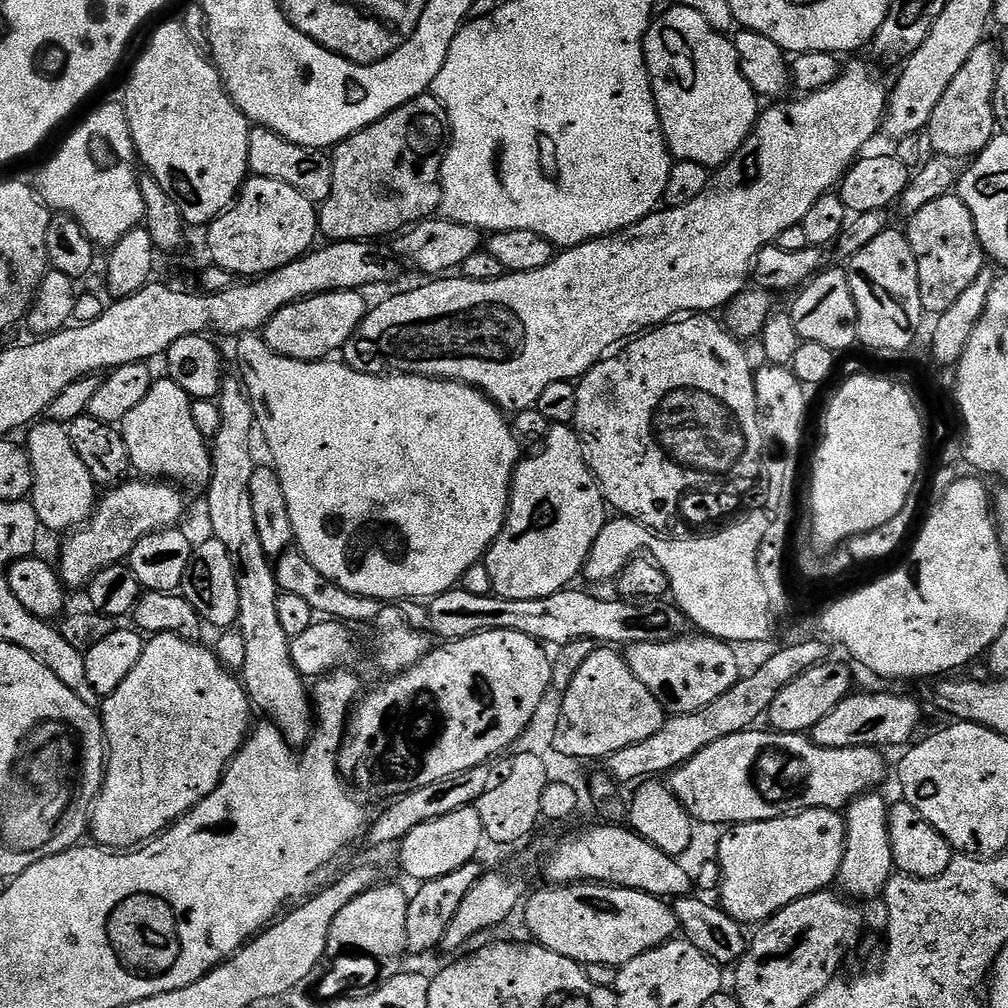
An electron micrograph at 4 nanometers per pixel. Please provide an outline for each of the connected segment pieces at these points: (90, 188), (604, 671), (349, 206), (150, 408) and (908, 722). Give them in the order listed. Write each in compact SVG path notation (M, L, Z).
M119 103L102 105L85 124L78 125L65 138L64 145L53 154L52 161L41 170L38 192L49 209L76 219L92 239L93 245L113 246L126 237L128 231L141 227L144 203L138 179L138 157L128 119Z
M612 646L597 647L596 652L582 662L578 674L574 674L574 682L570 682L570 690L566 690L559 701L560 717L556 720L556 737L552 744L562 755L573 756L576 760L599 761L623 750L625 746L634 746L634 742L646 742L650 734L656 733L664 725L666 713L658 698L654 698L654 694L650 694L650 690L646 690L638 678L634 678L627 659L616 652L619 651Z
M425 94L398 106L398 110L387 112L378 122L356 132L342 143L335 145L331 153L332 165L334 166L334 190L330 190L330 198L326 198L318 208L318 228L321 233L328 235L327 239L332 242L341 240L362 240L365 242L379 241L379 236L395 237L397 234L409 229L413 224L427 220L439 209L440 206L440 171L444 165L444 153L450 143L450 129L448 127L448 115L444 107L436 101L436 97Z
M167 378L157 379L146 398L142 398L142 402L138 402L138 406L134 406L134 410L130 410L130 414L120 421L118 427L124 436L132 467L141 477L171 482L185 489L203 489L210 482L210 444L198 426L194 426L192 402L192 397L182 390L182 386Z
M858 692L849 694L842 702L838 702L838 706L834 706L834 710L830 710L830 714L822 718L822 722L812 727L810 738L814 743L834 750L885 750L884 748L892 748L895 744L907 745L917 735L915 732L920 724L920 704L914 697L899 696L896 692Z

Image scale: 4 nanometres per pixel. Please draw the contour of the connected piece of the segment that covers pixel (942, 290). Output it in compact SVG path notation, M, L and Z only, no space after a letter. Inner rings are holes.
M949 194L942 198L934 198L934 202L922 206L918 214L907 217L906 223L906 235L914 250L914 258L918 262L918 286L922 294L922 306L929 317L941 316L946 310L950 310L950 306L954 306L954 302L968 289L970 282L974 282L980 271L986 267L984 248L980 245L974 218L968 207L961 202L959 195Z

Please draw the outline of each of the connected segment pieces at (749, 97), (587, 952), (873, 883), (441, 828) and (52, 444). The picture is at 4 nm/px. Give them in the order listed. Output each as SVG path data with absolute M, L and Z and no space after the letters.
M674 7L653 19L644 39L644 61L668 151L676 160L698 162L709 170L721 168L744 145L758 119L758 97L742 74L735 43L725 33L713 30L702 14Z
M589 882L586 884L565 884L563 886L545 887L545 892L540 892L532 901L527 901L526 907L523 909L524 920L528 923L528 928L532 931L531 939L535 943L540 944L544 948L554 950L554 954L562 954L566 958L570 958L578 965L585 966L592 963L606 963L619 966L630 962L634 958L638 958L638 954L646 954L650 950L654 950L658 946L662 946L666 941L673 939L677 935L678 925L676 923L676 914L671 903L665 902L659 896L651 896L645 892L639 892L633 888L613 888L610 884L601 884L599 882Z
M880 794L859 796L848 805L844 816L846 842L842 854L838 888L847 899L853 902L872 900L875 896L877 899L894 875L890 830L888 829L890 804L889 801L886 802L876 795Z
M476 807L454 810L450 814L442 814L442 818L422 822L422 826L414 826L414 830L410 830L410 834L406 834L406 838L398 845L400 864L405 874L413 876L416 882L442 878L473 863L483 844L486 844L486 837Z
M36 422L31 425L26 447L34 470L30 503L38 514L41 525L52 532L71 533L88 523L97 503L98 485L92 479L86 462L78 458L74 442L70 442L67 427L55 422Z

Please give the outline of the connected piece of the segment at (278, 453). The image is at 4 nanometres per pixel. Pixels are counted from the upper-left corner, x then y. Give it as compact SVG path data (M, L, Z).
M245 334L239 337L235 341L235 344L236 364L240 367L240 373L238 373L239 379L242 381L244 389L248 392L248 397L252 403L259 435L264 435L264 440L268 443L268 452L272 455L270 464L271 467L276 469L278 478L282 482L282 491L286 494L286 506L290 506L290 522L292 523L295 547L307 558L310 566L314 566L314 570L318 570L318 574L326 574L326 578L330 578L330 582L342 586L342 590L350 590L359 596L368 596L372 600L382 600L385 602L391 602L391 600L394 600L394 602L420 602L425 598L440 596L444 592L455 589L459 585L460 579L466 574L466 570L470 570L470 566L483 561L488 549L492 547L492 543L498 538L498 534L504 525L504 520L508 516L508 499L512 496L512 475L516 473L516 465L521 463L522 460L520 443L516 441L516 435L512 432L509 417L501 409L497 408L496 403L489 400L478 389L471 388L468 384L460 384L457 380L435 380L432 376L410 376L407 374L381 374L379 376L372 376L369 372L354 370L349 364L343 363L336 358L329 358L327 360L295 360L294 358L286 358L282 354L270 350L270 346L264 340L263 335L260 334Z

